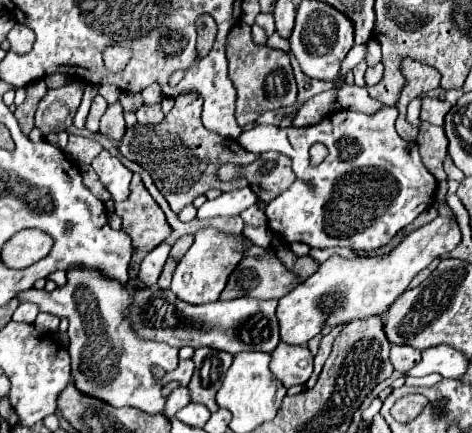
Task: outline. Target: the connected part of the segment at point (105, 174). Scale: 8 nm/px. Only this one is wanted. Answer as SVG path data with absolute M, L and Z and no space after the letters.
M102 150L92 160L92 168L98 174L100 182L104 184L104 188L112 194L114 202L122 202L128 198L130 194L128 186L130 186L132 172L116 156L112 156L108 150Z

